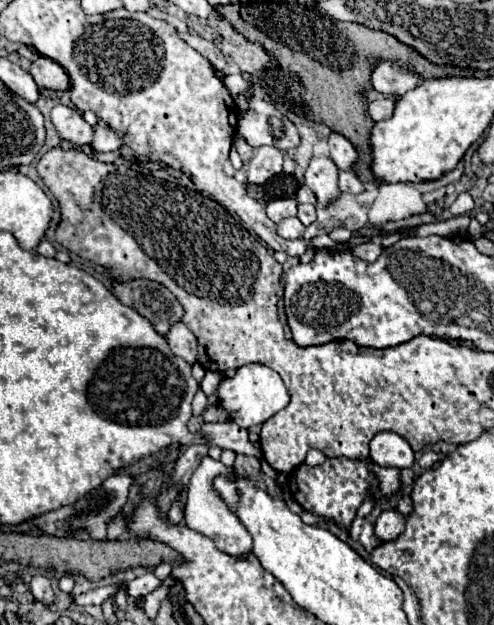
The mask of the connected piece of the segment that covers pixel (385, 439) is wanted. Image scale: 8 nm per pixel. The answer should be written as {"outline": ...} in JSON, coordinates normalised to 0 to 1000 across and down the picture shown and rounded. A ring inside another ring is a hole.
{"outline":[[[769,691],[749,707],[749,733],[769,746],[834,749],[838,723],[830,710],[802,691]]]}

